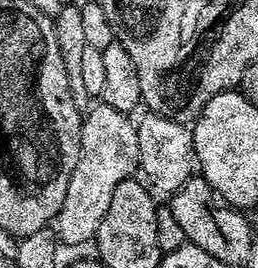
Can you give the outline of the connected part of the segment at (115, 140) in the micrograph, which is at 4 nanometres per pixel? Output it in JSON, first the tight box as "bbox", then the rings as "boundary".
{"bbox":[57,104,139,246],"boundary":[[[106,104],[99,107],[83,119],[81,132],[81,156],[77,160],[77,168],[73,168],[73,176],[69,176],[69,192],[65,192],[65,204],[61,204],[57,219],[57,234],[73,245],[79,246],[82,242],[90,243],[94,239],[99,225],[105,220],[109,206],[113,204],[113,192],[127,178],[136,173],[139,165],[139,149],[137,148],[137,126],[128,115],[117,112],[117,108]]]}

